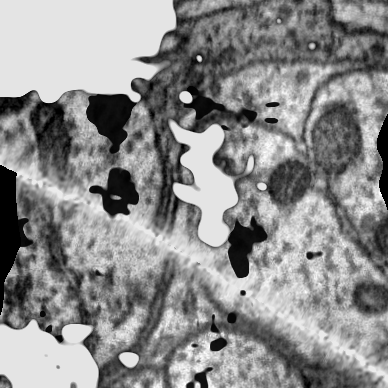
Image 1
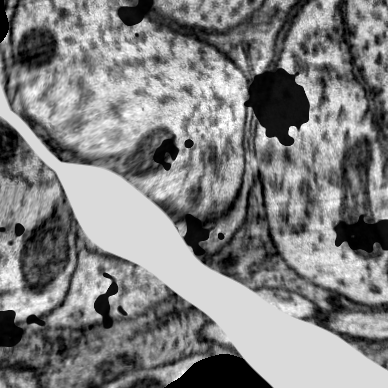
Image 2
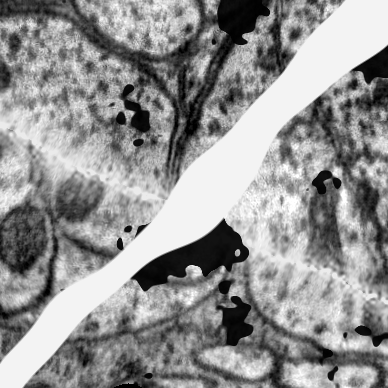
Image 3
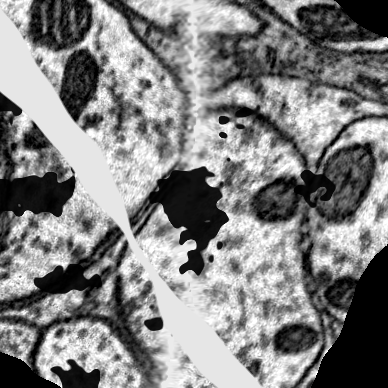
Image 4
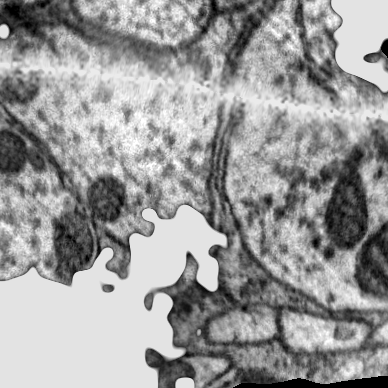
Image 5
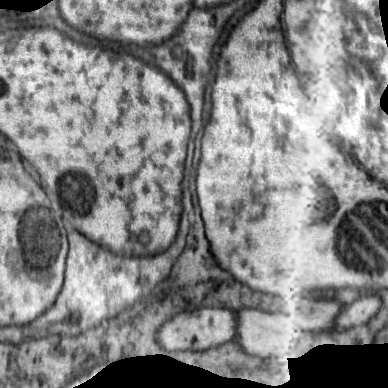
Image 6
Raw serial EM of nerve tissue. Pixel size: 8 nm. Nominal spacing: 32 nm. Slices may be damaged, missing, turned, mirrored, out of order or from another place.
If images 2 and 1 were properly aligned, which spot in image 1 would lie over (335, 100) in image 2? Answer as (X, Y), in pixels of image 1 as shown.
(97, 252)

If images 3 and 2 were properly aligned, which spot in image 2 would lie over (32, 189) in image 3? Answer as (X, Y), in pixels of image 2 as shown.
(57, 195)

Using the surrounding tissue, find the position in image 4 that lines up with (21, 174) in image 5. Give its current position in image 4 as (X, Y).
(349, 273)

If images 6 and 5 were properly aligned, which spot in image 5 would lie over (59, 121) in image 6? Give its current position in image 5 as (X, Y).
(90, 126)

